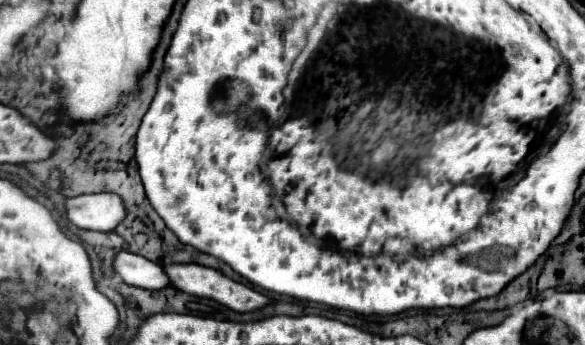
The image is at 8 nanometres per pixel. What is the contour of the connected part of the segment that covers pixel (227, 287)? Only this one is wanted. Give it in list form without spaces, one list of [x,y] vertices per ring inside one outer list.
[[[168,264],[168,266],[164,266],[164,270],[166,270],[168,278],[170,278],[172,288],[176,288],[180,292],[186,292],[186,294],[192,294],[192,296],[216,300],[218,304],[228,306],[230,310],[236,310],[236,312],[258,310],[258,308],[262,308],[262,306],[266,306],[270,302],[264,294],[252,290],[246,284],[234,282],[232,278],[226,278],[222,272],[218,272],[214,268],[206,268],[206,266],[200,266],[200,264]]]

